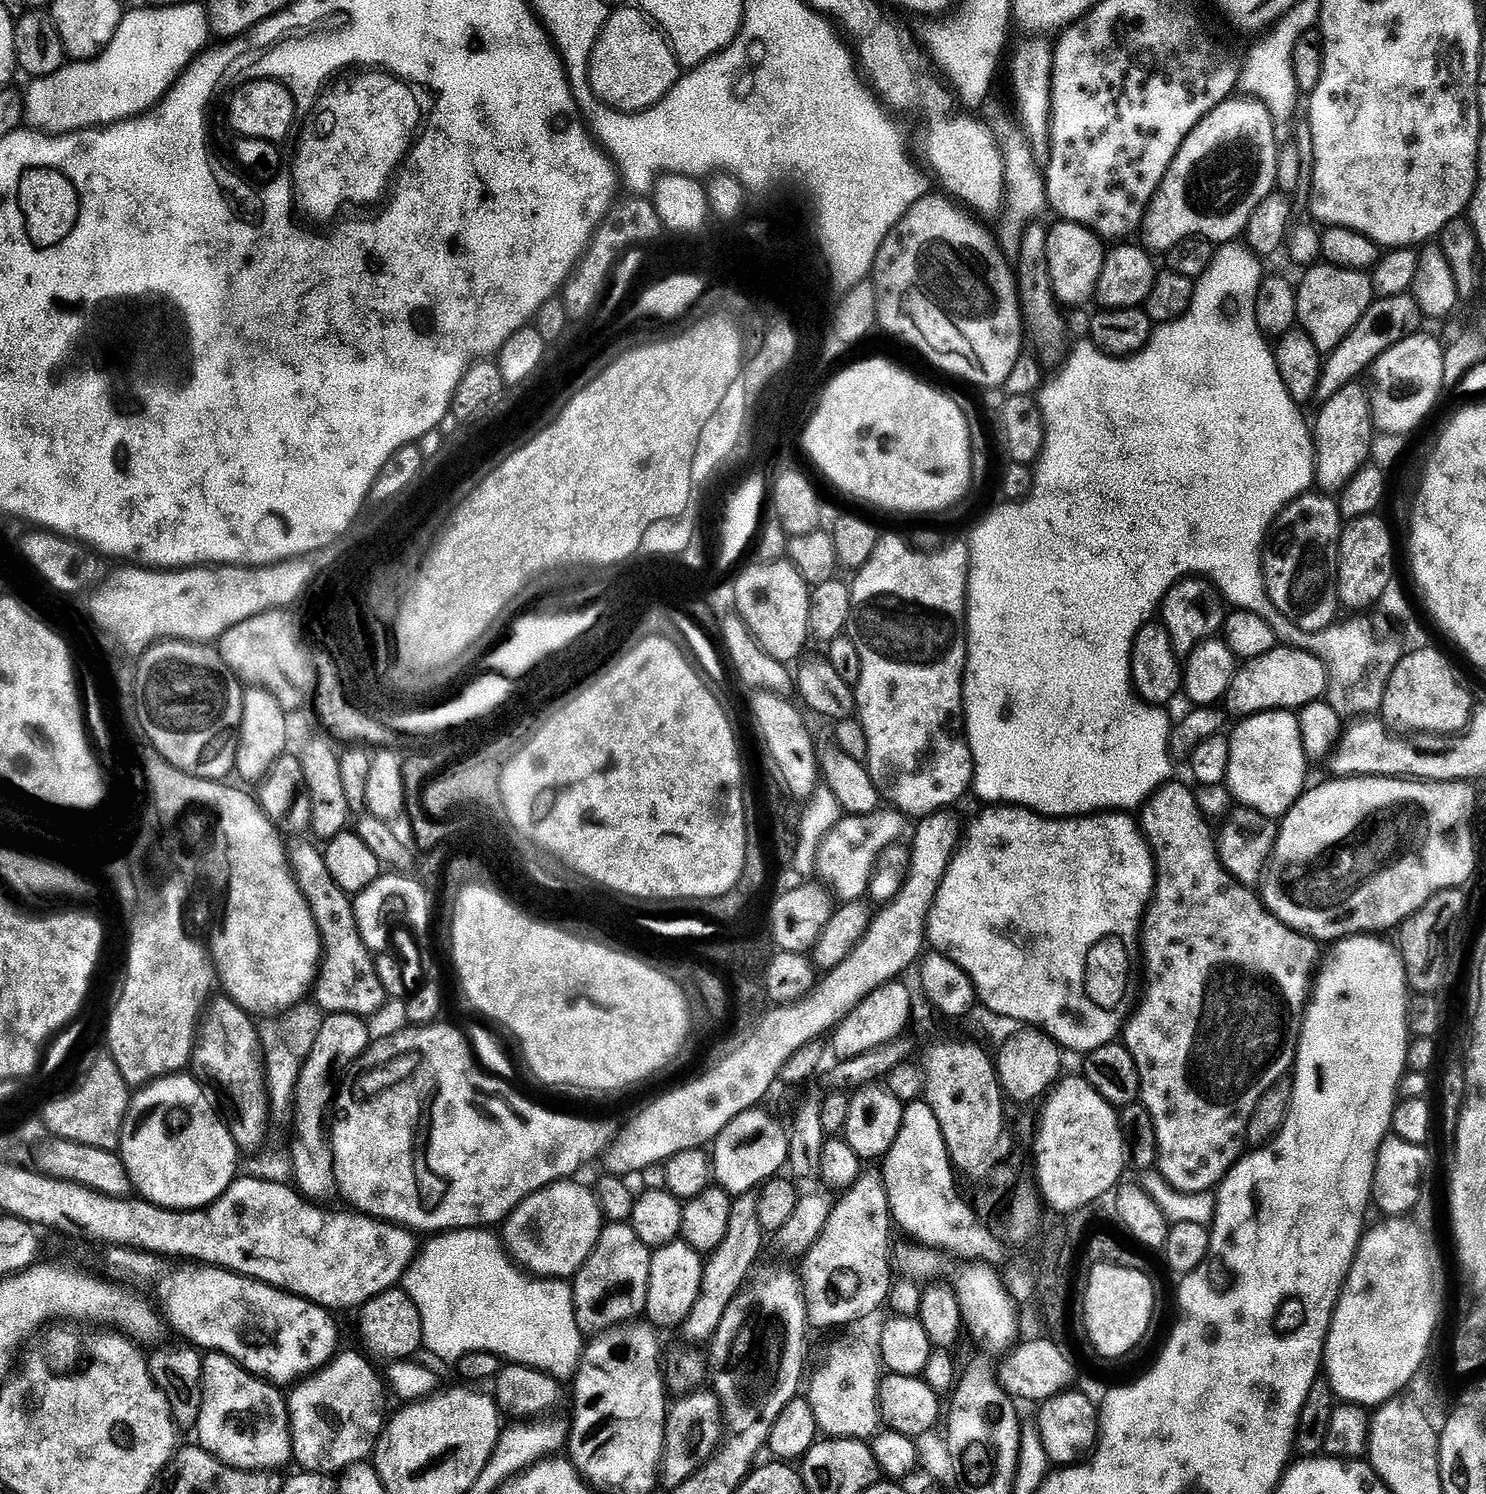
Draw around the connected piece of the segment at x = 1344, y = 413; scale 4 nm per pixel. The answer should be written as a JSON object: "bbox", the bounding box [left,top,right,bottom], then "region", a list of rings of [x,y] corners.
{"bbox":[1316,382,1372,494],"region":[[[1360,382],[1342,386],[1334,398],[1319,405],[1320,413],[1316,416],[1316,480],[1323,491],[1339,494],[1369,463],[1372,455],[1372,400]]]}

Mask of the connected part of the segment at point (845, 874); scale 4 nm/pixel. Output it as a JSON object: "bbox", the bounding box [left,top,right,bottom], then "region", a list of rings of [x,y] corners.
{"bbox":[815,810,906,902],"region":[[[877,810],[869,816],[845,815],[824,836],[817,850],[815,875],[837,901],[860,902],[867,897],[868,883],[876,860],[892,844],[901,839],[906,817],[895,810]]]}

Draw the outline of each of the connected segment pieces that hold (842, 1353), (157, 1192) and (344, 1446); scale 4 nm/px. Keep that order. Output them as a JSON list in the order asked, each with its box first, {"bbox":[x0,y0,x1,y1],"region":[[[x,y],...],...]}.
[{"bbox":[806,1340,882,1441],"region":[[[840,1340],[828,1348],[820,1369],[806,1384],[806,1399],[819,1431],[837,1440],[871,1441],[881,1431],[880,1383],[882,1361],[877,1349],[860,1340]]]},{"bbox":[118,1074,241,1210],"region":[[[189,1074],[164,1076],[145,1084],[131,1097],[124,1129],[120,1132],[118,1154],[124,1159],[132,1179],[133,1189],[150,1204],[160,1208],[187,1210],[206,1208],[215,1202],[232,1181],[237,1179],[236,1167],[240,1164],[241,1149],[236,1147],[225,1117],[216,1113],[208,1092]]]},{"bbox":[286,1352,386,1474],"region":[[[343,1352],[333,1356],[323,1368],[303,1377],[286,1396],[288,1425],[292,1428],[292,1454],[295,1463],[300,1463],[299,1467],[305,1472],[340,1474],[355,1464],[363,1464],[375,1453],[376,1442],[384,1433],[386,1384],[381,1373],[379,1376],[372,1369],[366,1357],[356,1352]]]}]

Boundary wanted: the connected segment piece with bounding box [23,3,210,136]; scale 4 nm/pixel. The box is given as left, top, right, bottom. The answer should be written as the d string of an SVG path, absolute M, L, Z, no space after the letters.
M176 4L173 8L136 8L133 12L125 11L120 18L120 25L114 34L114 38L104 47L99 56L93 60L81 60L79 62L65 63L54 74L42 76L31 81L28 92L23 93L24 98L24 118L29 129L47 134L49 136L66 136L69 133L80 133L85 130L96 130L101 126L118 125L121 122L140 117L152 111L169 92L182 76L187 73L188 68L198 56L209 47L208 36L210 37L210 25L208 23L208 14L205 5L200 4Z

